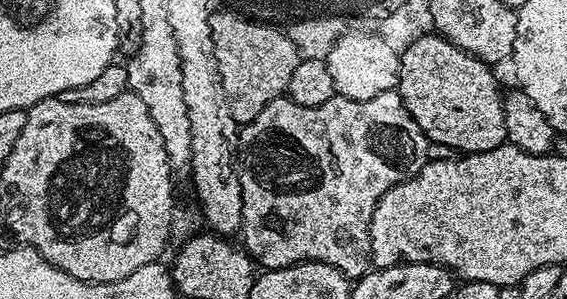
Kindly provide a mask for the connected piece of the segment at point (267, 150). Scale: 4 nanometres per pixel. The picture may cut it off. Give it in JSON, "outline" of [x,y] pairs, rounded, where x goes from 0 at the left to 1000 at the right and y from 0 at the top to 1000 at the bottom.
{"outline":[[[700,301],[670,308],[670,321],[656,321],[656,334],[614,334],[591,321],[586,334],[577,334],[571,348],[557,348],[557,361],[536,361],[522,348],[513,328],[503,321],[480,334],[451,401],[432,411],[425,425],[420,452],[420,585],[423,589],[423,629],[427,632],[427,679],[430,709],[427,712],[427,766],[423,773],[425,806],[430,833],[457,893],[471,903],[487,896],[508,896],[524,876],[570,876],[586,883],[619,936],[630,936],[654,900],[656,880],[656,789],[653,786],[653,753],[656,749],[656,709],[663,709],[663,682],[670,682],[670,656],[677,642],[690,635],[698,615],[734,589],[741,562],[755,538],[751,512],[758,492],[751,445],[737,425],[734,401],[713,361],[713,334],[704,321]]]}

